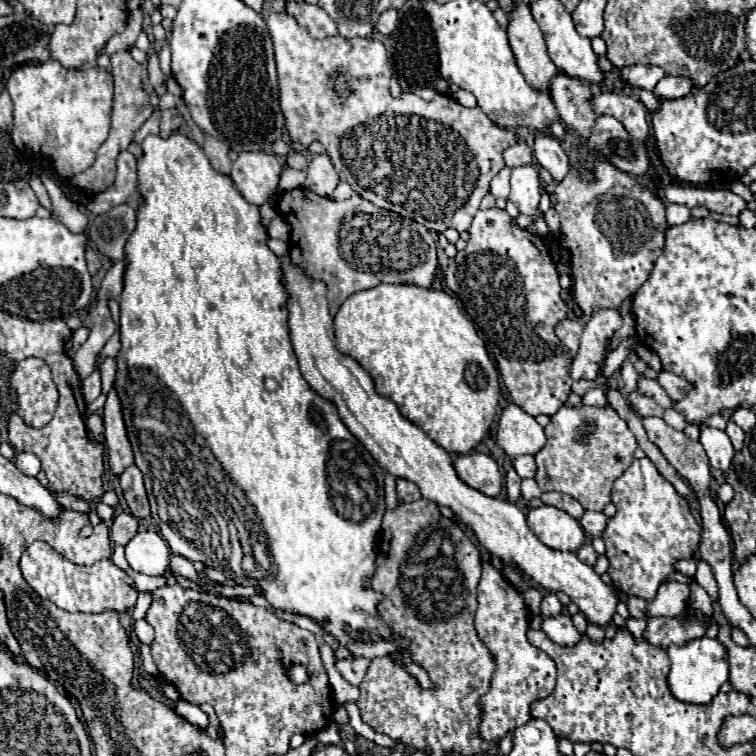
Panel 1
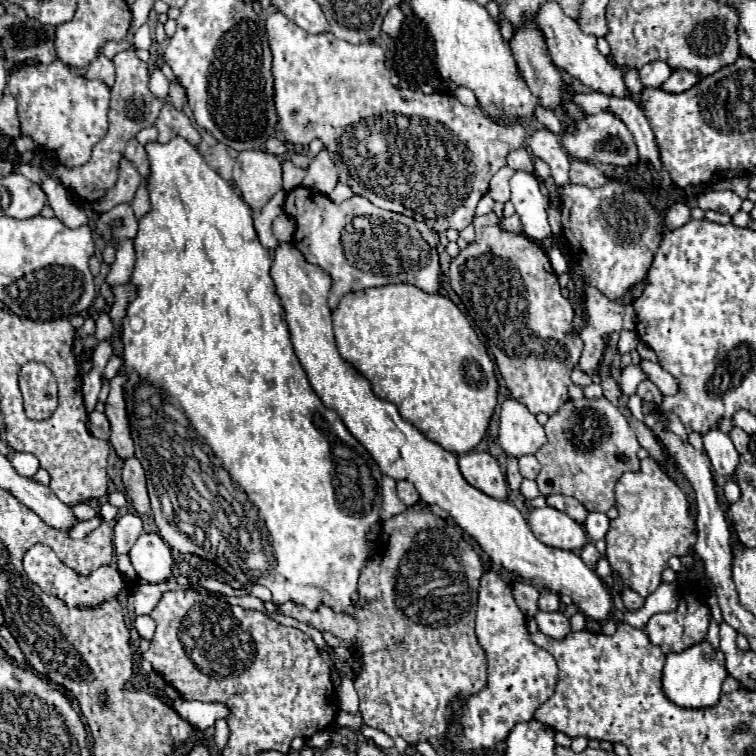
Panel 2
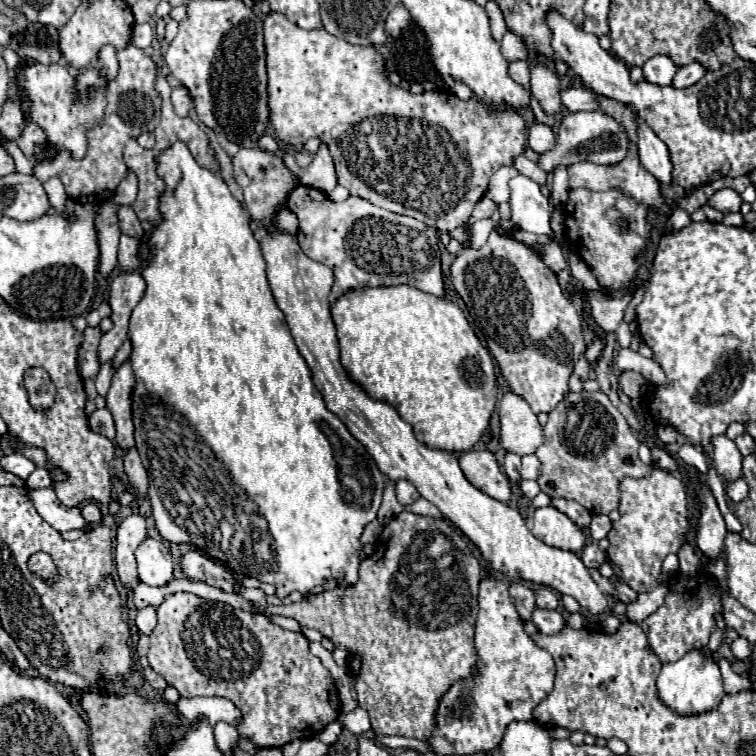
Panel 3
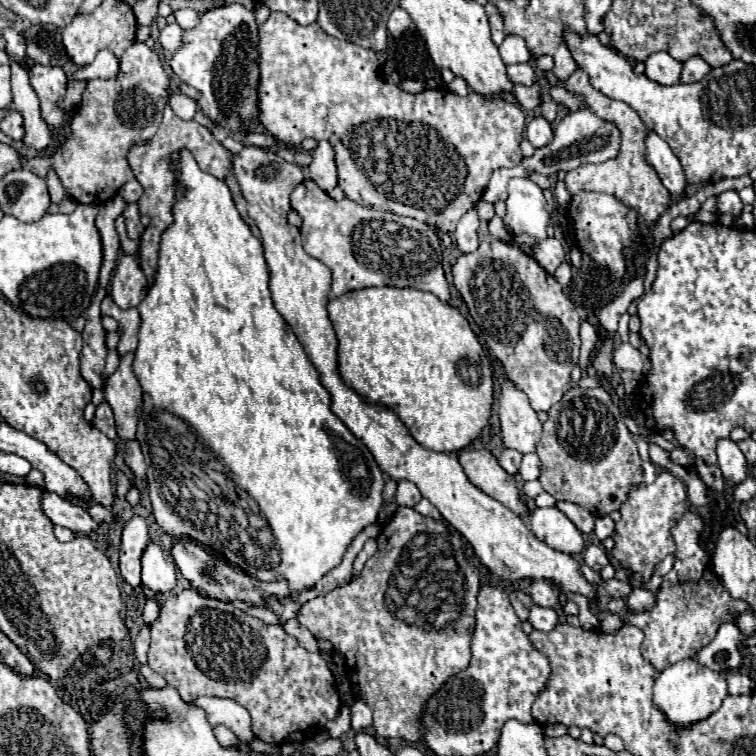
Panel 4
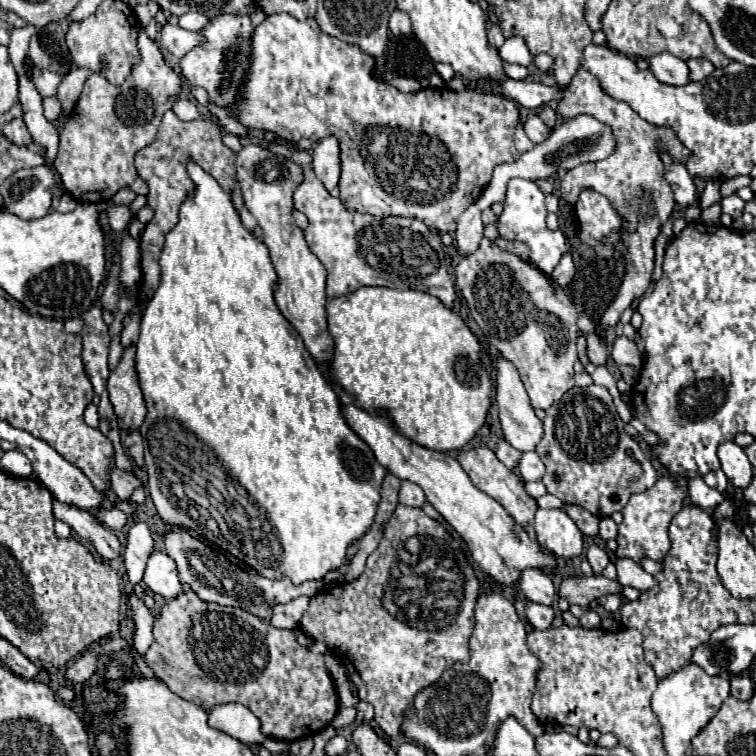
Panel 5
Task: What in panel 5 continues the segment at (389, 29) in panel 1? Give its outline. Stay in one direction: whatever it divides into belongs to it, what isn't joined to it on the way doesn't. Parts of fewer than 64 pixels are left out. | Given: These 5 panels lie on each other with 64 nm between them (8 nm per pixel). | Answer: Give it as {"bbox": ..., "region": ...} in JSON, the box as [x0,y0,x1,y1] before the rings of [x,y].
{"bbox":[390,10,412,36],"region":[[[394,10],[392,16],[390,16],[390,32],[392,32],[394,36],[408,36],[408,34],[412,34],[410,16],[408,16],[406,12]]]}

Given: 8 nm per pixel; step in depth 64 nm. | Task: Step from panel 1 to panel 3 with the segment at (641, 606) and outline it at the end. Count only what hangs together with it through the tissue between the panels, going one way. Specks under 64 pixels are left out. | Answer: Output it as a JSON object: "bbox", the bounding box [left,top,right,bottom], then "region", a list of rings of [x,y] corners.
{"bbox":[614,582,638,604],"region":[[[614,582],[614,592],[616,592],[616,598],[618,598],[620,602],[624,602],[624,604],[636,600],[636,596],[638,596],[638,594],[636,594],[628,584],[624,584],[624,582]]]}

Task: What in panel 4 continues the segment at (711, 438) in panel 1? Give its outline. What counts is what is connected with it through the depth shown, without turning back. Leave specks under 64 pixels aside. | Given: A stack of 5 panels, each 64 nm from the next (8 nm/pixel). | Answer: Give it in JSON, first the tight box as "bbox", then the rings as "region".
{"bbox":[716,438,748,484],"region":[[[730,438],[718,440],[716,452],[718,452],[718,466],[728,482],[740,484],[748,478],[748,462],[736,442],[732,442]]]}

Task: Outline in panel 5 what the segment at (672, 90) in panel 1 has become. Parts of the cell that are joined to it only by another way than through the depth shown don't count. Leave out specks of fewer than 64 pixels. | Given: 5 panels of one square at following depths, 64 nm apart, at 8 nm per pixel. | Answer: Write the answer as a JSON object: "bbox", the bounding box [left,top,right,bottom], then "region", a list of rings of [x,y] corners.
{"bbox":[688,58,714,82],"region":[[[692,58],[688,60],[688,66],[690,66],[690,76],[692,76],[692,82],[698,82],[698,80],[704,80],[708,74],[712,74],[714,66],[710,60],[704,60],[704,58]]]}

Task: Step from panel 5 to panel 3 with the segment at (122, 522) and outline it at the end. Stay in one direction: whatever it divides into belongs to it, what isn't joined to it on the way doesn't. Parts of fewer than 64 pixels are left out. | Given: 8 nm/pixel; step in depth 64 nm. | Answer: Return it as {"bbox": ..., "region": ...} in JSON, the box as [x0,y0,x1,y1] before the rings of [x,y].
{"bbox":[82,504,102,524],"region":[[[86,504],[86,506],[82,506],[82,512],[84,512],[84,518],[86,518],[90,524],[100,524],[100,520],[102,520],[100,506],[96,506],[96,504]]]}

